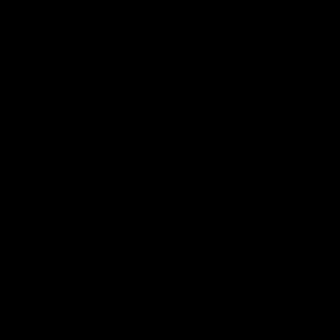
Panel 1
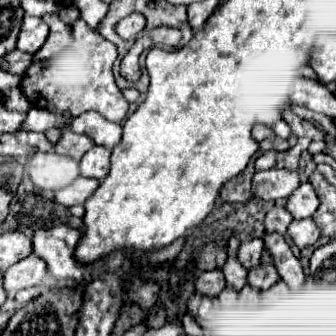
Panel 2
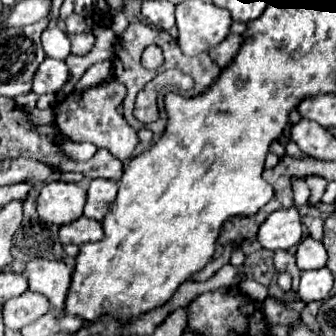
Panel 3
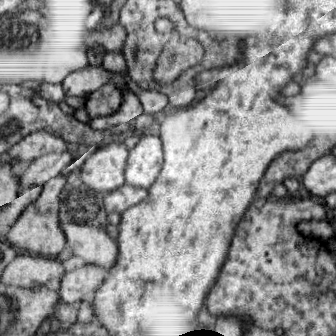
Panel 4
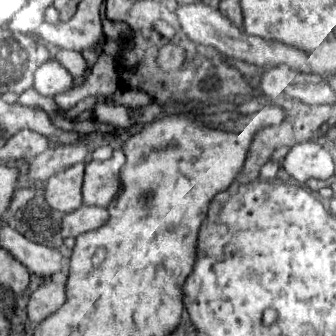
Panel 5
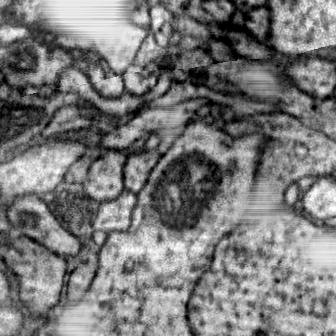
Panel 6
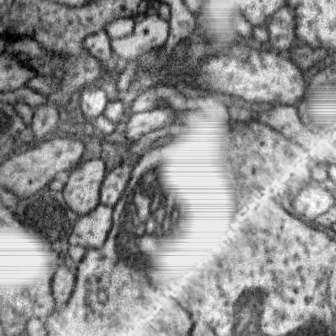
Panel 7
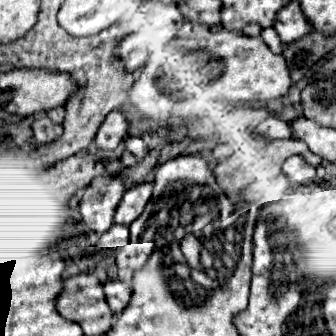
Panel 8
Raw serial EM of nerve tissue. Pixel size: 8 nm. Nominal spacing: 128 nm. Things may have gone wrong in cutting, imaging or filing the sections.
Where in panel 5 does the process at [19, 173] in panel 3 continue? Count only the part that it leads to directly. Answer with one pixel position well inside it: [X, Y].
[24, 144]

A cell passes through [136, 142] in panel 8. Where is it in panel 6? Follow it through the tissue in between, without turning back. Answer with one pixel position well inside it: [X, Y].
[136, 85]

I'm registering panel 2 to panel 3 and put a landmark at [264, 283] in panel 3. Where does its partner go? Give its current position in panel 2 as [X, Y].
[262, 237]

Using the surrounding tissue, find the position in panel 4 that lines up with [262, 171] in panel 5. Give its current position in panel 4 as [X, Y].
[281, 185]

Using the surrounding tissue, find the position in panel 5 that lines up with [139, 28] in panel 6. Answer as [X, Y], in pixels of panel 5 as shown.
[122, 27]

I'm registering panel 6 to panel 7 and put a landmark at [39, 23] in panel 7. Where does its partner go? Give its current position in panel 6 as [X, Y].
[30, 20]

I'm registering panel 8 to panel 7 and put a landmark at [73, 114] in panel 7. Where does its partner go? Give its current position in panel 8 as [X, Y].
[87, 133]

